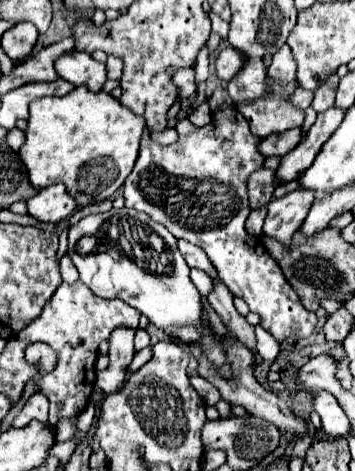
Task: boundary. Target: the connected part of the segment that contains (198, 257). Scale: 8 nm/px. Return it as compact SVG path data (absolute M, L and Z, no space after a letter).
M178 240L178 248L184 256L184 260L190 264L190 268L202 268L210 278L216 278L216 272L214 272L214 266L210 264L208 256L202 252L202 248L198 248L196 244L190 244L186 240Z

